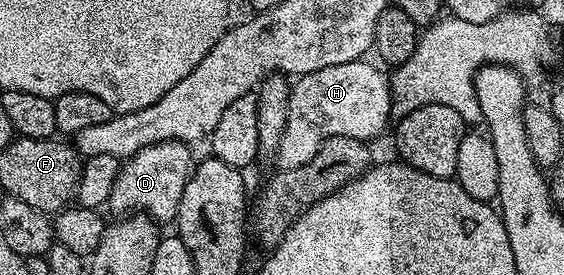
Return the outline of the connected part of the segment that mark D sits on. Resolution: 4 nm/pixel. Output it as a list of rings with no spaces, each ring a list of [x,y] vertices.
[[[166,140],[145,146],[122,161],[106,202],[106,207],[111,208],[112,217],[126,218],[132,214],[142,214],[156,222],[174,221],[179,215],[181,194],[193,171],[193,159],[187,148],[190,147],[182,140]]]

